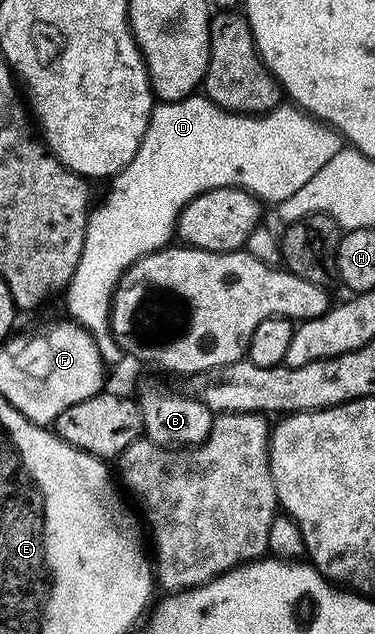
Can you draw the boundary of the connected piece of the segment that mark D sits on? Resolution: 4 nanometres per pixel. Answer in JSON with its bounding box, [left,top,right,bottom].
[65,93,341,337]

